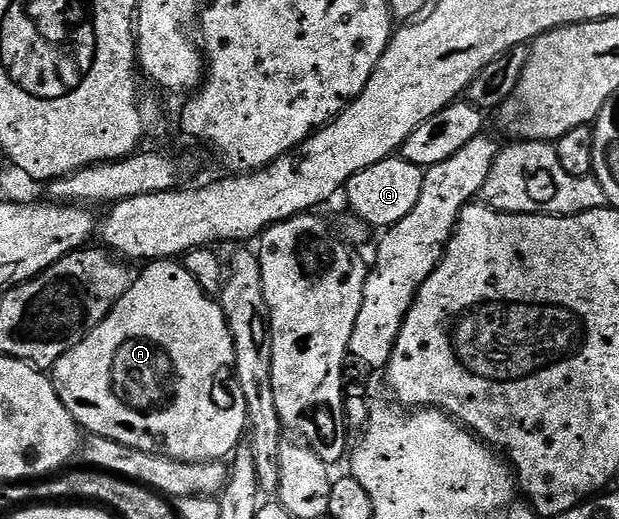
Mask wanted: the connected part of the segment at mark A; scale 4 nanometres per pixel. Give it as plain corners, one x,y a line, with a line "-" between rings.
157,259
148,262
144,267
147,268
140,275
138,272
132,278
131,287
125,293
125,297
117,301
114,309
101,321
101,325
92,329
72,351
65,353
55,363
53,368
55,391
61,397
65,409
69,409
69,413
84,432
109,437
109,441
117,441
121,445
141,449
141,453
153,453
182,463
213,463
226,460
235,448
244,442
248,426
245,397
241,397
241,385
233,374
235,346
222,306
212,296
203,292
201,285
193,281
193,277
184,269
182,262

